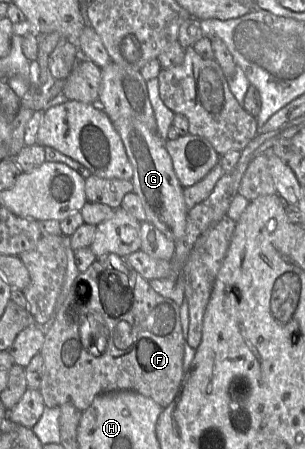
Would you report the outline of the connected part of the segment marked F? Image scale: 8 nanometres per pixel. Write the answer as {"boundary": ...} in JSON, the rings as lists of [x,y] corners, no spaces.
{"boundary":[[[115,254],[97,257],[91,266],[85,272],[81,272],[75,279],[57,314],[53,326],[45,334],[44,343],[40,351],[44,360],[43,375],[40,385],[40,392],[43,397],[44,404],[46,407],[52,408],[60,407],[65,403],[71,403],[80,411],[84,411],[91,405],[95,397],[100,394],[119,390],[131,390],[151,398],[161,407],[165,408],[177,397],[187,372],[187,370],[184,370],[183,368],[185,342],[186,339],[182,331],[180,318],[180,306],[178,304],[157,293],[150,286],[148,280],[129,266],[125,262],[124,258]]]}

